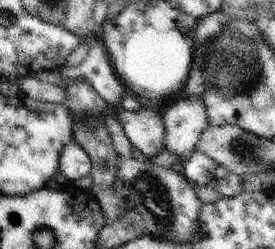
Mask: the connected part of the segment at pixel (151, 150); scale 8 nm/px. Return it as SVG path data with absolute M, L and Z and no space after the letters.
M115 108L115 117L123 127L131 147L135 147L142 153L144 158L153 158L159 156L164 151L164 134L165 127L162 119L164 109L143 108L139 112L129 112L125 109Z

